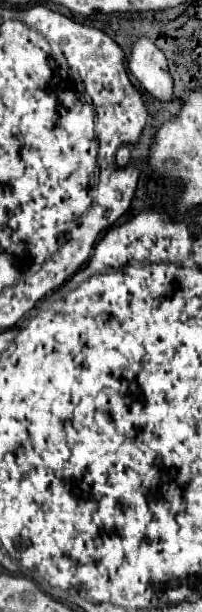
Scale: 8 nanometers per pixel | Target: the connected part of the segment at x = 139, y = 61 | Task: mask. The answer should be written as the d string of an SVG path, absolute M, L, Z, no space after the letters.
M139 37L133 43L127 67L155 99L169 101L173 97L173 79L167 71L167 59L147 37Z

